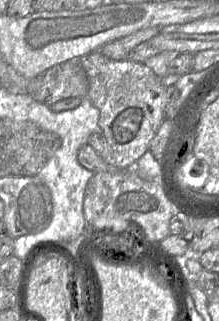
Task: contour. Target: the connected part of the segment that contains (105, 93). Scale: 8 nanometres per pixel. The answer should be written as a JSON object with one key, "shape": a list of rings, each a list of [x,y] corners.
{"shape":[[[99,50],[81,58],[81,65],[88,78],[88,98],[99,110],[99,127],[111,151],[111,164],[118,168],[133,167],[133,164],[149,150],[150,142],[165,119],[165,89],[149,67],[130,59],[113,60]]]}

